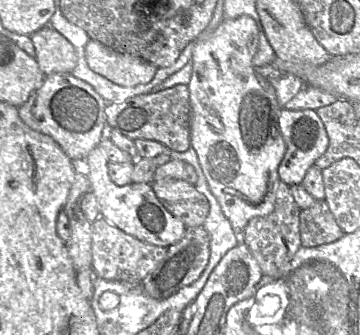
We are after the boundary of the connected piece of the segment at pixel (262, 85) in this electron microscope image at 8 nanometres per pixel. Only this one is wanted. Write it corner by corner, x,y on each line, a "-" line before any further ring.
251,17
224,19
211,35
193,42
192,74
187,85
191,107
191,147
198,156
210,191
237,233
242,233
251,219
273,212
280,182
278,168
286,151
279,130
283,108
278,104
273,85
253,65
258,44
258,29

